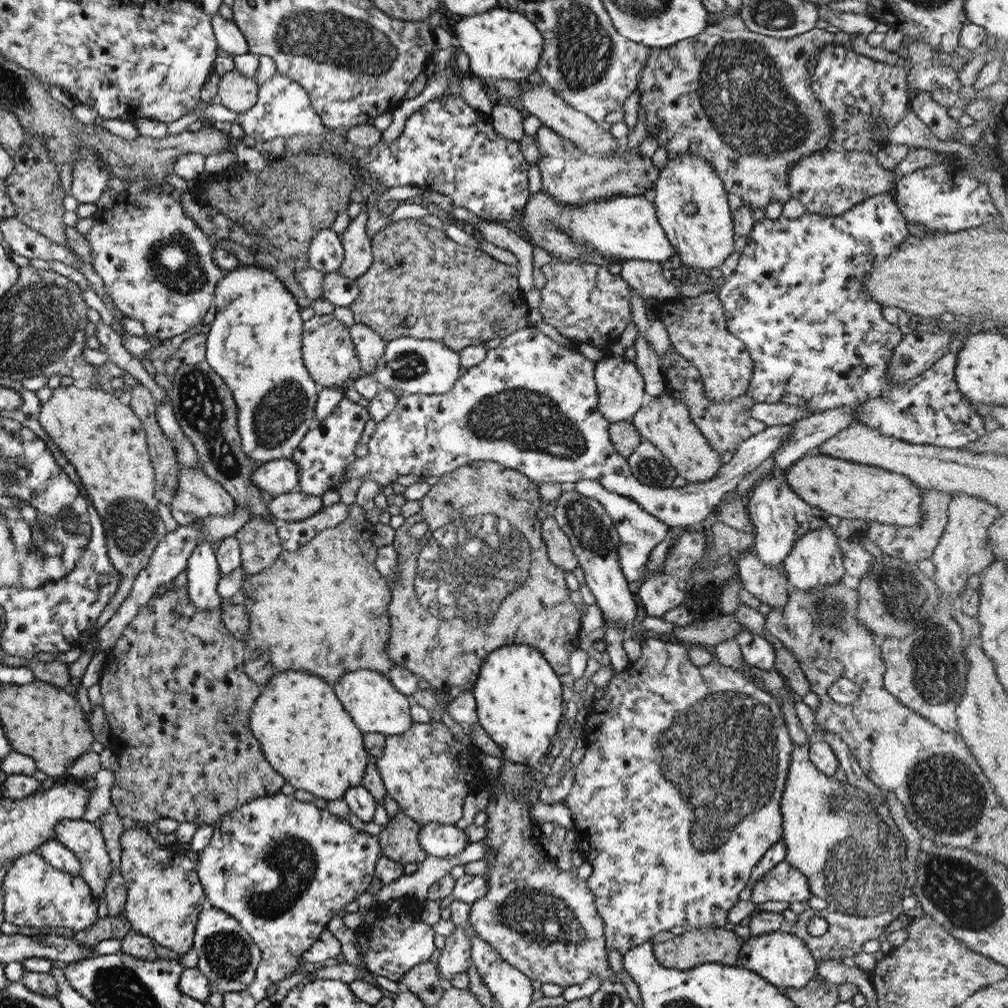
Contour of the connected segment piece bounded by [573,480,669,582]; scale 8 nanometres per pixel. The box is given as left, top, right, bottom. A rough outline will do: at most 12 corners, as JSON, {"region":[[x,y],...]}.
{"region":[[595,480],[573,486],[597,500],[619,538],[625,580],[643,577],[669,527]]}

